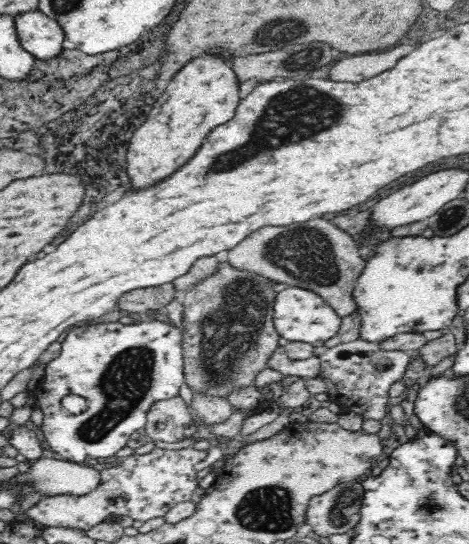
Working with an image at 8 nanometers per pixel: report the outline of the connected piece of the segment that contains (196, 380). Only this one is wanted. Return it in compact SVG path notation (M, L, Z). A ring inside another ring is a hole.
M222 263L220 270L200 282L196 287L181 295L183 323L186 331L182 337L185 381L192 391L202 390L208 394L227 397L237 385L250 385L258 371L264 370L267 357L279 346L279 335L273 324L273 308L277 291L266 286L270 279L238 271L228 263Z

